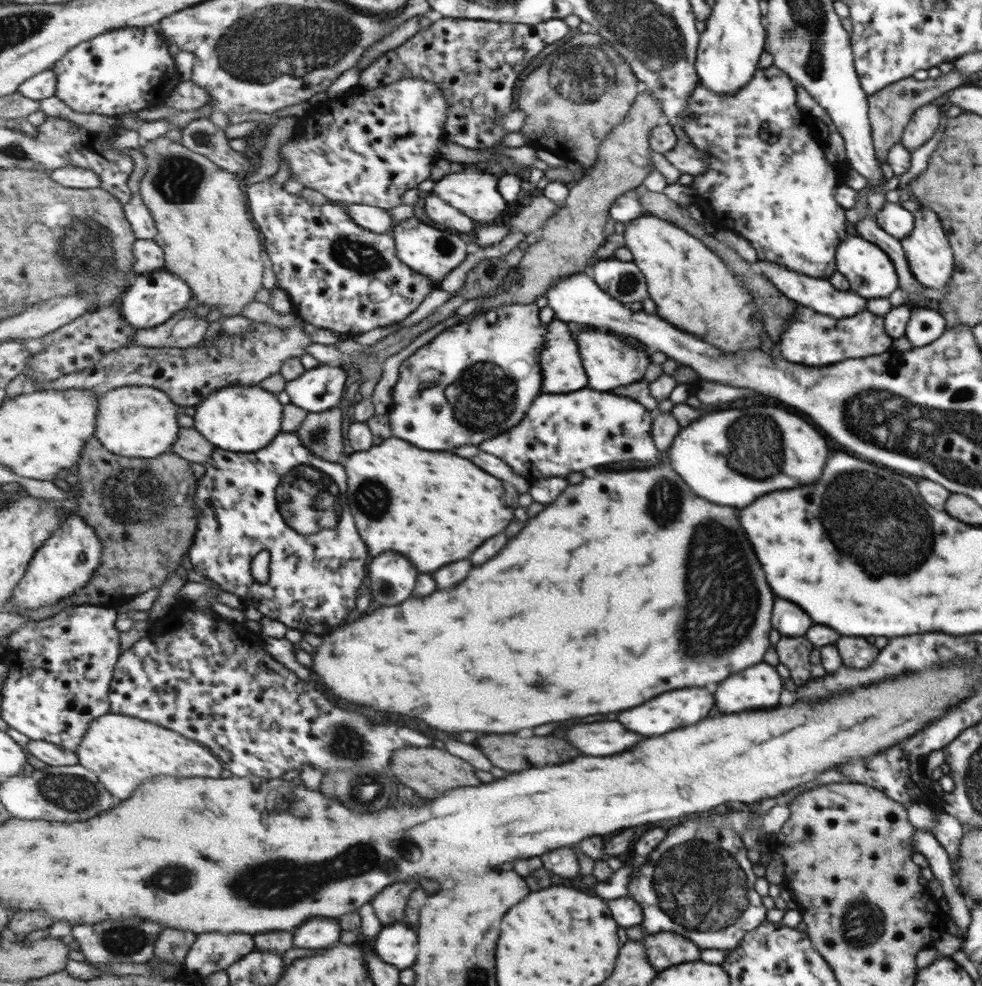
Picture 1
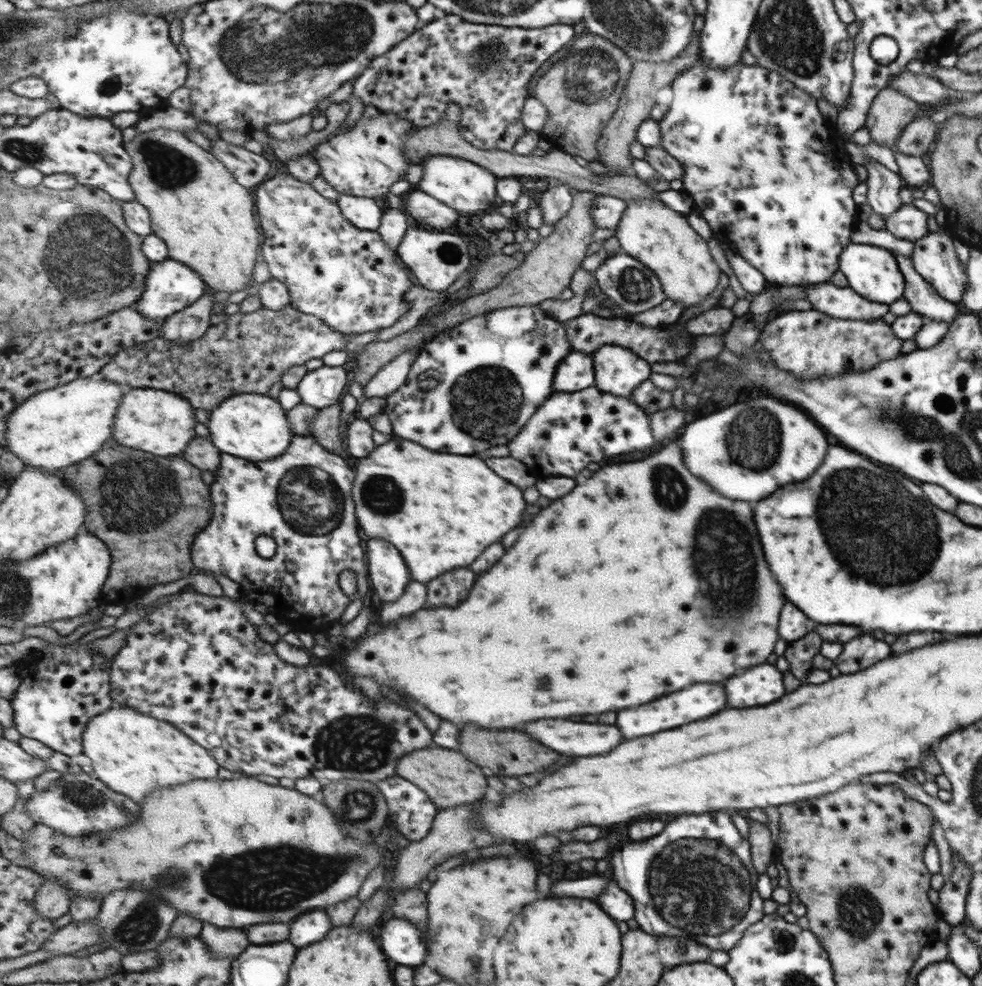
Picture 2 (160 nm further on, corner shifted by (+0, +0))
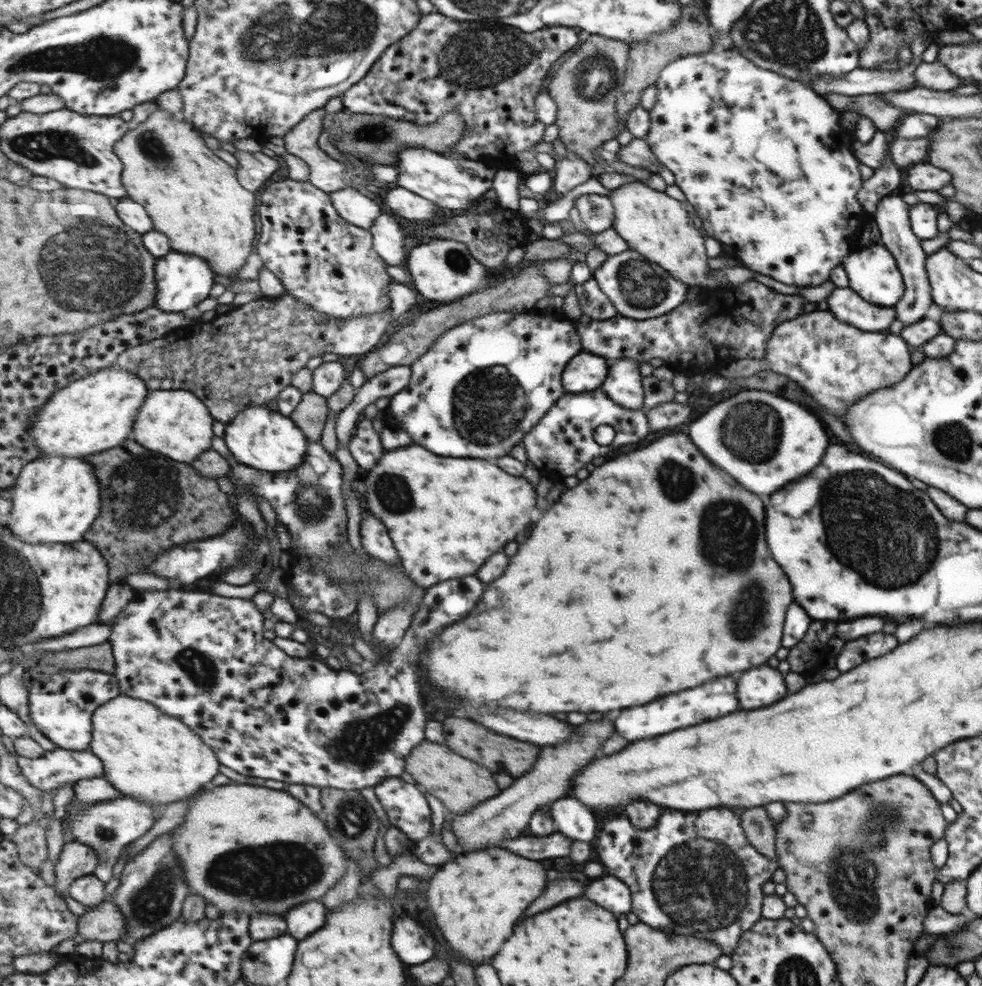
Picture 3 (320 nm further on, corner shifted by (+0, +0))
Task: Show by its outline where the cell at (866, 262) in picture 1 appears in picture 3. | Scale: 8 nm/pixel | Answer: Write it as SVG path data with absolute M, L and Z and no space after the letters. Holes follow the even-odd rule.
M873 244L868 247L856 248L855 252L849 253L845 261L841 264L848 278L848 288L859 294L869 304L880 305L881 307L895 307L904 295L904 281L899 266L891 253L881 244Z

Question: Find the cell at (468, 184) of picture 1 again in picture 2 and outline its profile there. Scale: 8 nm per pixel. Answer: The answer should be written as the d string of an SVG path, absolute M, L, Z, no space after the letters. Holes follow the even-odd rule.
M449 155L428 156L420 165L424 168L424 174L415 188L430 194L463 215L473 214L471 217L476 218L500 203L497 190L499 177L484 165Z

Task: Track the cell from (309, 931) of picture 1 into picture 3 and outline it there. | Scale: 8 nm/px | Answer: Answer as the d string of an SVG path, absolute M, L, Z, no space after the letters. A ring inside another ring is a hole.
M313 900L299 904L287 914L289 934L297 940L303 940L313 932L317 932L319 928L323 928L325 920L327 920L327 906L323 902Z

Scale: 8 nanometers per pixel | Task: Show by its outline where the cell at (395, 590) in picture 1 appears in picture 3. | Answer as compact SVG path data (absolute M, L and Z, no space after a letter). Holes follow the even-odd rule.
M365 512L360 528L363 546L371 556L381 558L387 564L399 564L401 562L401 558L393 546L393 540L389 536L387 526L375 514Z

